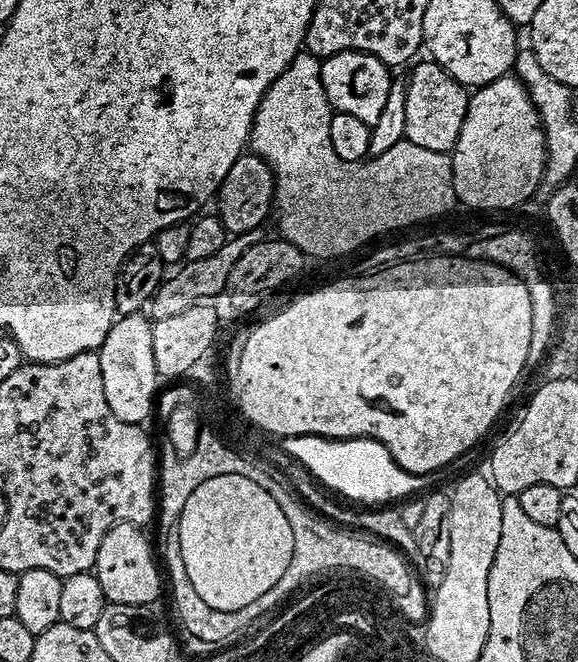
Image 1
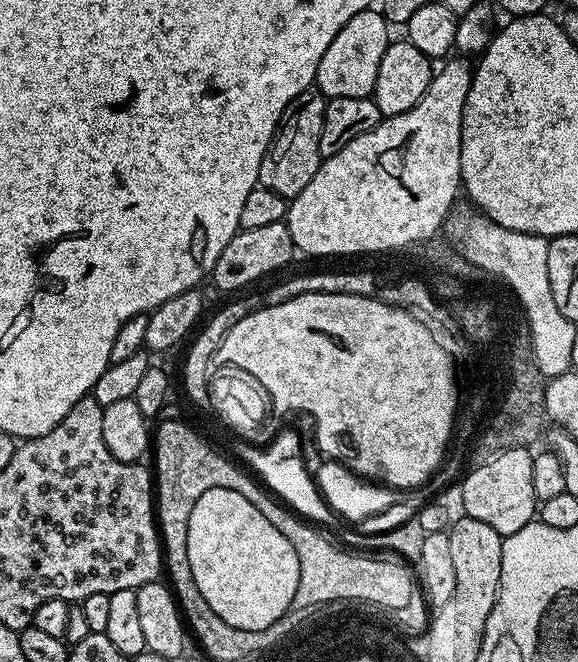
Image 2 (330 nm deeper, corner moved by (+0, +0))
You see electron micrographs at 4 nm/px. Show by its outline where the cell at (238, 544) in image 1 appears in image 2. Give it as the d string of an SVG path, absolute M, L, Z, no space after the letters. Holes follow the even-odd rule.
M215 488L206 490L206 494L202 494L202 498L198 498L198 502L190 514L188 553L190 554L190 570L194 570L194 582L198 582L198 590L202 590L202 598L206 598L206 602L210 602L210 609L214 610L214 614L218 614L218 617L228 622L230 626L250 631L266 630L272 622L278 622L291 609L292 599L295 591L298 590L298 554L294 550L294 546L290 546L290 542L286 542L284 535L273 524L266 522L266 514L262 514L262 510L255 508L242 492L235 492L229 488Z

